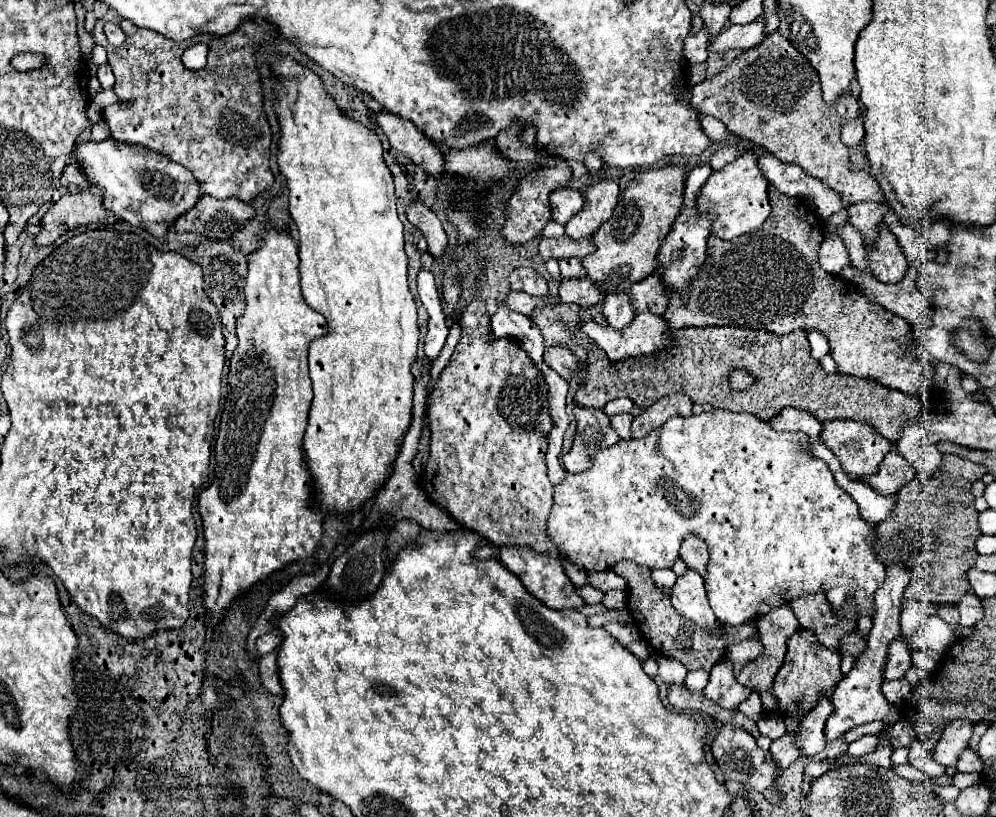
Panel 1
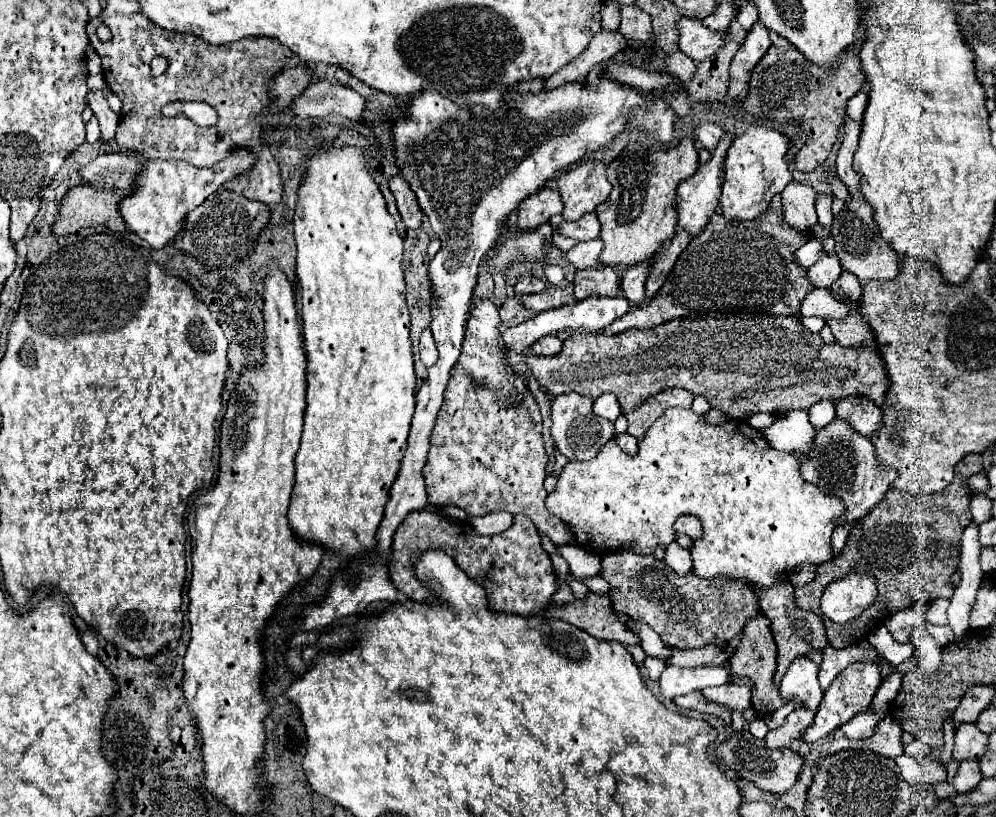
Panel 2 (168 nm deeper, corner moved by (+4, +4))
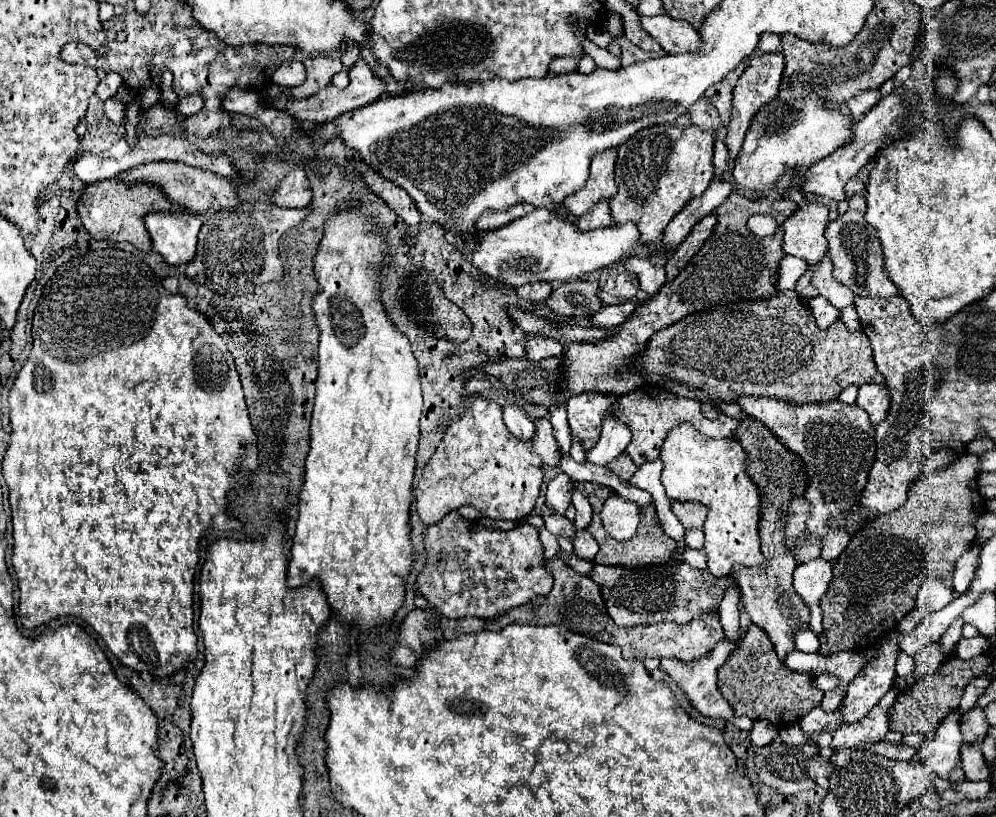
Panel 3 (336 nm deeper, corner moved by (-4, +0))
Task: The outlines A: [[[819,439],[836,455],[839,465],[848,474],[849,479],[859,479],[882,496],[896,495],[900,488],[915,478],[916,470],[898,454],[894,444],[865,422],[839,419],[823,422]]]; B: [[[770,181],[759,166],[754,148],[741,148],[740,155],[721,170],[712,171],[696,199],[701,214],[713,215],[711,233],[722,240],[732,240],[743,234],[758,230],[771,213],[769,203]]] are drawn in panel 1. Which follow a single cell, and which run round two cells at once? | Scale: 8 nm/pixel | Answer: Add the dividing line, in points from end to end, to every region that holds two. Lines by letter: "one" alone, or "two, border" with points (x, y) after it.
A: two, border (893, 448), (879, 462), (874, 472), (864, 475), (859, 479)
B: one

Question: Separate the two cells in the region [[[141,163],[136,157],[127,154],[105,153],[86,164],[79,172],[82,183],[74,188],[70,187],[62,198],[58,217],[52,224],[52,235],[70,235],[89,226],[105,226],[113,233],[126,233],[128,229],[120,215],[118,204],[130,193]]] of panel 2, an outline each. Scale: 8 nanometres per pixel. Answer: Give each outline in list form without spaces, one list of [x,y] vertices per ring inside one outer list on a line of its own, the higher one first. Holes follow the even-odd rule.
[[[105,153],[86,164],[79,172],[82,183],[88,183],[98,191],[120,190],[131,191],[135,175],[139,172],[142,161],[127,154]]]
[[[81,183],[77,186],[70,187],[70,190],[64,194],[58,210],[58,217],[52,224],[52,235],[59,237],[60,235],[70,235],[80,231],[85,227],[101,227],[109,228],[111,232],[126,233],[127,227],[118,210],[118,204],[129,191],[109,190],[98,191],[92,188],[88,183]]]

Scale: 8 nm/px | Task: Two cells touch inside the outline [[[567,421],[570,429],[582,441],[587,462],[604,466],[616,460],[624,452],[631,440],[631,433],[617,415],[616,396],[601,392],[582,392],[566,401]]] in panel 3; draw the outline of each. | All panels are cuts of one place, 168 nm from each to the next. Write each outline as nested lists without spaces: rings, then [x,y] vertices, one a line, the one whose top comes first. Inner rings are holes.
[[[594,391],[582,392],[566,401],[568,425],[582,441],[585,451],[596,447],[603,419],[610,414],[615,402],[615,395]]]
[[[617,403],[611,406],[610,414],[603,419],[601,436],[596,447],[585,451],[587,462],[596,466],[604,466],[616,460],[624,452],[631,440],[631,433],[617,415]]]

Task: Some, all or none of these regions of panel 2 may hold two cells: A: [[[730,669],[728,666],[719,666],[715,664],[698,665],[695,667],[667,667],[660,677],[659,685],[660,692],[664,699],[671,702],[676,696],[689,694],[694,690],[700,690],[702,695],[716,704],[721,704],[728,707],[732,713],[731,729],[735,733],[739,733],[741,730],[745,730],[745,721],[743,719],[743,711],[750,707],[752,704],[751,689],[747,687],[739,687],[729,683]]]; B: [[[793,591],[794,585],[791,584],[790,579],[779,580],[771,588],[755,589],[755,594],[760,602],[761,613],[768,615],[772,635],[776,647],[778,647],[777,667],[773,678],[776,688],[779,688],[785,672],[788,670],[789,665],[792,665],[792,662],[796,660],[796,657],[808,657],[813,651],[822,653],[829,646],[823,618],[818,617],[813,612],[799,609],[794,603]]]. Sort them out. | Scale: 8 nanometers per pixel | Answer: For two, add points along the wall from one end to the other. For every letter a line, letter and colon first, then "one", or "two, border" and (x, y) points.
A: two, border (728, 683), (706, 686), (701, 691)
B: one

